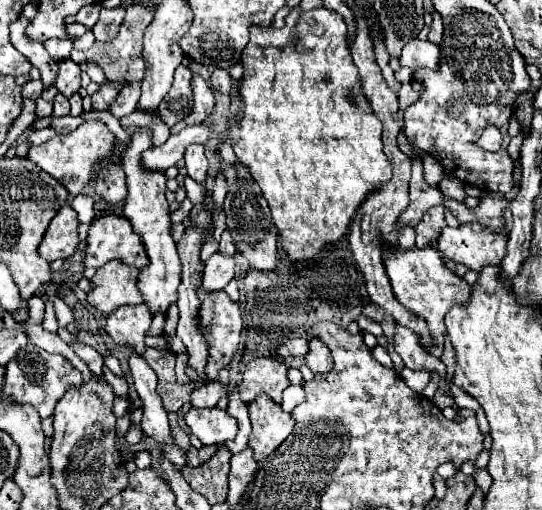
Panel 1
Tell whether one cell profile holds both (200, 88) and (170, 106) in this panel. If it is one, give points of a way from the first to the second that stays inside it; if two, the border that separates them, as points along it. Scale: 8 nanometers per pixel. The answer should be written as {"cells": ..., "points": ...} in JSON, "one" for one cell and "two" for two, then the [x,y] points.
{"cells":"two","points":[[171,128],[173,128],[179,121],[185,119],[185,117],[189,115],[190,110],[192,110],[193,108],[193,92],[191,89],[192,73]]}

